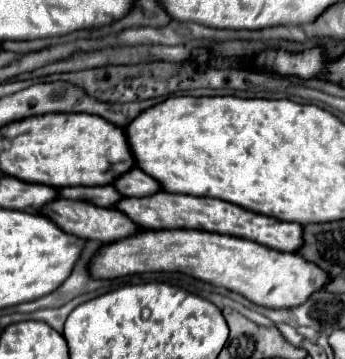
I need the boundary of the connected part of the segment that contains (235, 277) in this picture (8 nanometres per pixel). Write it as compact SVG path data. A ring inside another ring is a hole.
M143 230L105 246L91 262L91 274L95 278L119 278L139 272L183 272L273 310L305 304L311 294L329 282L327 272L303 256L279 252L243 238L199 230Z

